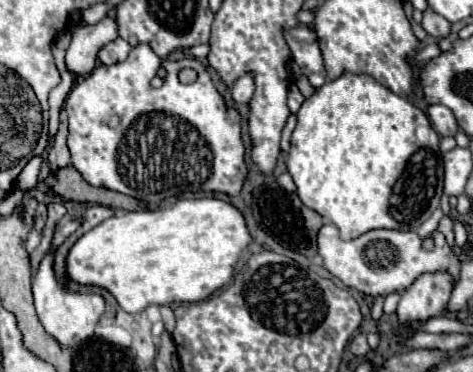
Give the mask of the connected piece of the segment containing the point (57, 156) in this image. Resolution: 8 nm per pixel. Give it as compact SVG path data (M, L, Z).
M62 107L60 109L60 129L58 129L54 145L50 149L50 155L46 157L52 173L58 171L60 167L70 165L70 151L66 147L66 135L68 135L68 121L66 121L66 113L64 113L64 107Z

